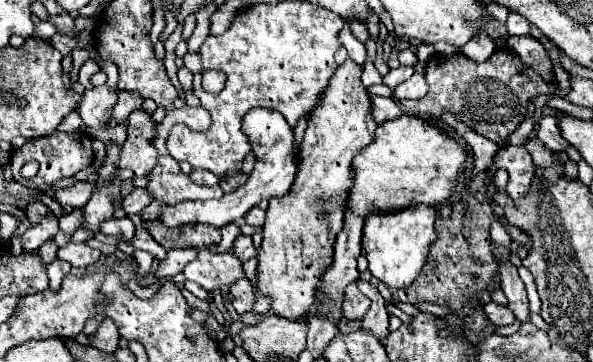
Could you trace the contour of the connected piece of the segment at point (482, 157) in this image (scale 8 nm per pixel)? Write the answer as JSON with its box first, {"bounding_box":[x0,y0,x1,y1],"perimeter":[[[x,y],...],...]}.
{"bounding_box":[442,111,498,175],"perimeter":[[[444,111],[442,119],[446,121],[446,125],[450,125],[472,149],[472,155],[474,155],[474,167],[472,167],[472,175],[478,175],[478,173],[488,173],[490,167],[492,167],[492,159],[498,151],[498,145],[496,143],[490,143],[490,139],[482,139],[482,135],[476,135],[476,131],[470,131],[464,123],[458,123],[454,119],[454,115],[450,115],[448,111]]]}

